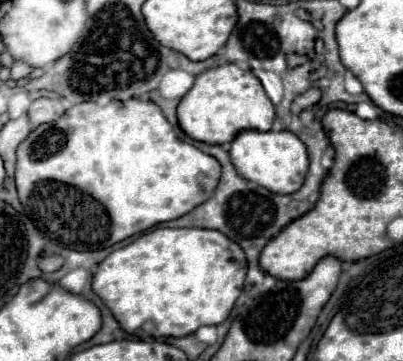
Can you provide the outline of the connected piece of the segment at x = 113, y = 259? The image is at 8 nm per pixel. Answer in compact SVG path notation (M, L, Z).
M158 227L140 235L130 245L110 253L92 279L94 293L114 313L126 333L144 331L150 337L186 337L202 325L220 325L242 293L248 261L244 249L216 229Z

